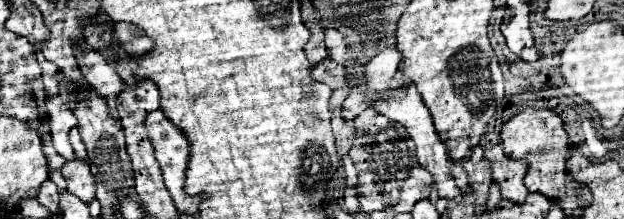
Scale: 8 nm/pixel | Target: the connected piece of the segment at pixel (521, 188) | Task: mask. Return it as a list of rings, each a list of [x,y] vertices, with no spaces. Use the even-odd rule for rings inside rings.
[[[498,147],[496,151],[490,153],[490,159],[492,159],[492,179],[498,181],[502,197],[514,203],[524,203],[528,195],[528,189],[524,185],[524,177],[528,173],[526,159],[510,159],[508,155],[500,153]]]

